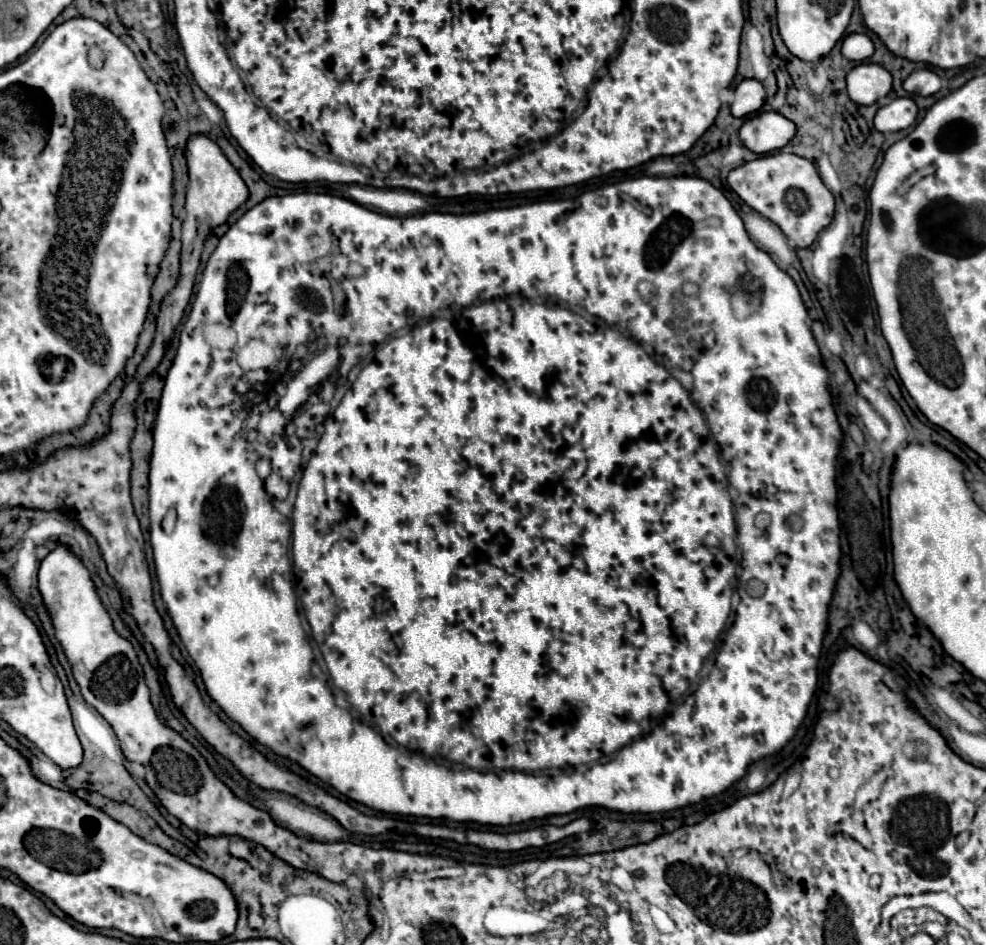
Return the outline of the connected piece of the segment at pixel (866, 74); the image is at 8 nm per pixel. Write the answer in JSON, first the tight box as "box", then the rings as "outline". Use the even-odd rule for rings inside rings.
{"box":[847,63,891,105],"outline":[[[875,63],[855,65],[847,75],[847,93],[857,105],[877,103],[891,91],[891,85],[891,73]]]}

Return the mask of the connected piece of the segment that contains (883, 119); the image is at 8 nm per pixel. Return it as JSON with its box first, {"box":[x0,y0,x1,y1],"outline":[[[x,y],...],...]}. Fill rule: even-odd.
{"box":[875,97,917,133],"outline":[[[897,97],[883,105],[875,115],[875,129],[881,133],[895,133],[915,125],[917,105],[909,97]]]}

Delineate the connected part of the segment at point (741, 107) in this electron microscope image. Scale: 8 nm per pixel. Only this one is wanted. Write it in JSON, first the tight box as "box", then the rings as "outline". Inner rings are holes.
{"box":[731,79,765,117],"outline":[[[743,79],[735,87],[735,101],[731,105],[731,113],[735,117],[745,117],[757,113],[765,103],[765,87],[757,79]]]}

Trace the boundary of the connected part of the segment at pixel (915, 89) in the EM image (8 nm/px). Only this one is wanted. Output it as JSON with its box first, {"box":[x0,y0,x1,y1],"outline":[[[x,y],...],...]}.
{"box":[903,69,941,97],"outline":[[[919,69],[919,71],[913,71],[905,79],[903,89],[907,93],[929,97],[929,95],[933,95],[933,93],[937,93],[941,89],[941,79],[933,71],[929,71],[929,69]]]}

